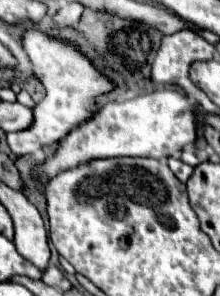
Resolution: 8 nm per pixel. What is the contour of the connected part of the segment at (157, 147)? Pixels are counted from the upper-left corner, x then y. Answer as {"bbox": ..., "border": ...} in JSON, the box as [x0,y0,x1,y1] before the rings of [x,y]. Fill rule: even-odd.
{"bbox":[38,90,198,184],"border":[[[156,90],[146,96],[138,96],[126,102],[110,102],[94,114],[90,122],[70,132],[66,140],[58,142],[56,156],[38,166],[38,180],[44,184],[46,178],[58,174],[58,170],[74,168],[94,158],[116,158],[116,156],[144,156],[164,160],[178,156],[184,146],[194,144],[198,134],[198,112],[188,98],[176,90]]]}

